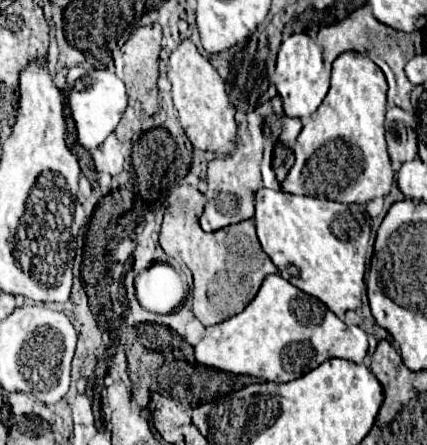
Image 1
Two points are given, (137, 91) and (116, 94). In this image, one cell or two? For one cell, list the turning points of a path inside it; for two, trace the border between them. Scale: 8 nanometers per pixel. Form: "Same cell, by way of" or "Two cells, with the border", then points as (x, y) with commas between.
Two cells, with the border (115, 133), (127, 108), (127, 88), (122, 79), (116, 74)

